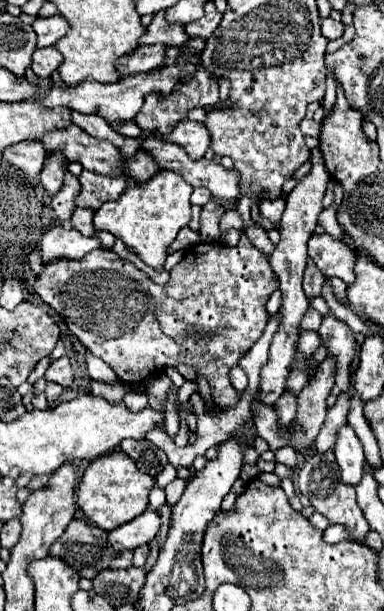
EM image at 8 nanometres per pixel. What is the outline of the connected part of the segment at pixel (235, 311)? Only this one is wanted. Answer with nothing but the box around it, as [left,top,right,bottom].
[33,236,279,410]

